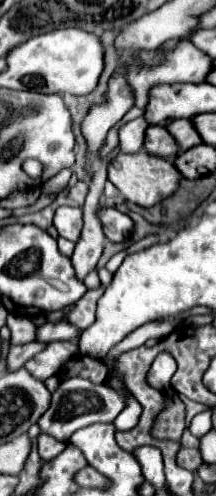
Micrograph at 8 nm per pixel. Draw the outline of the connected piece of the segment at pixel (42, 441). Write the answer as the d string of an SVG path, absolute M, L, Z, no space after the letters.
M41 434L41 436L39 436L37 446L39 446L39 454L41 454L41 458L43 458L43 460L53 460L55 456L59 456L59 454L65 450L65 446L67 446L67 444L65 444L65 442L55 440L53 436Z

